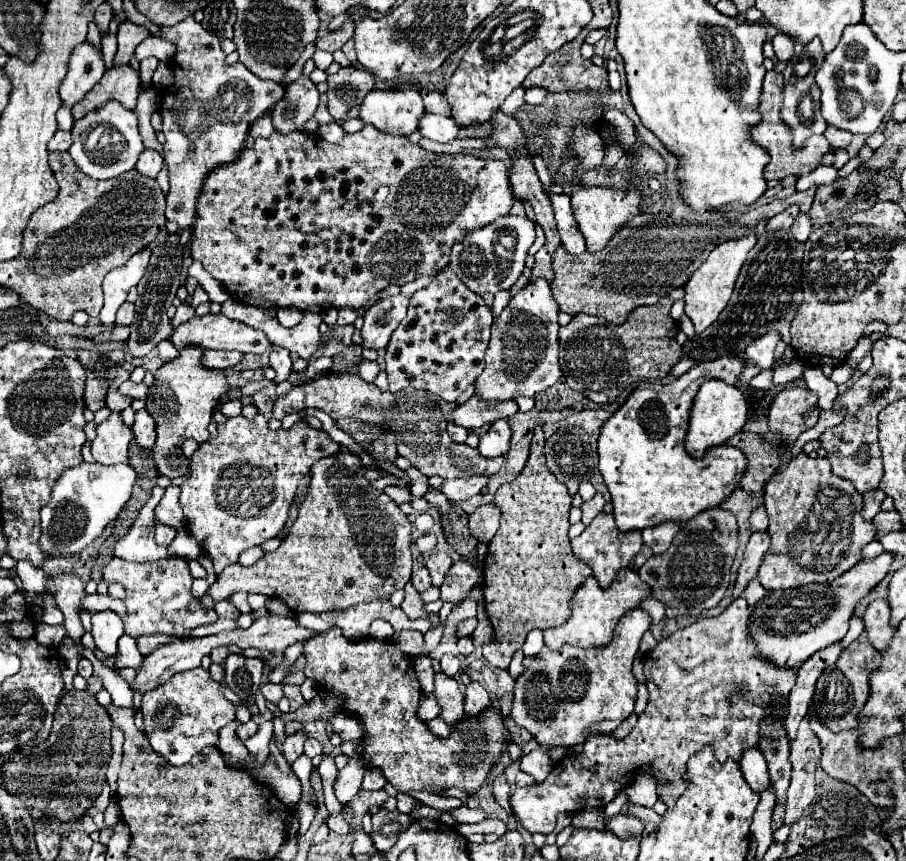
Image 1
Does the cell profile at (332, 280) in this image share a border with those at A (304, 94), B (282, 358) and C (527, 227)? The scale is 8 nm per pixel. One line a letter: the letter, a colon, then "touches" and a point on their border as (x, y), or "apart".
A: touches (288, 133)
B: apart
C: touches (470, 233)

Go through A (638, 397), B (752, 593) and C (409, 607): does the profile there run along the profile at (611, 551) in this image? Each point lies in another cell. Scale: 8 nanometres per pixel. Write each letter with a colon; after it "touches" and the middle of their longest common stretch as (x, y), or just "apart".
A: touches (619, 529)
B: apart
C: apart

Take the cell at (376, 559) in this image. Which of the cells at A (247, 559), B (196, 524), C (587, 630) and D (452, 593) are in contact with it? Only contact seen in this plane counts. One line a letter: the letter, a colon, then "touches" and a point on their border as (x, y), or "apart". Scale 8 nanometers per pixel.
A: touches (254, 563)
B: touches (320, 459)
C: apart
D: apart

